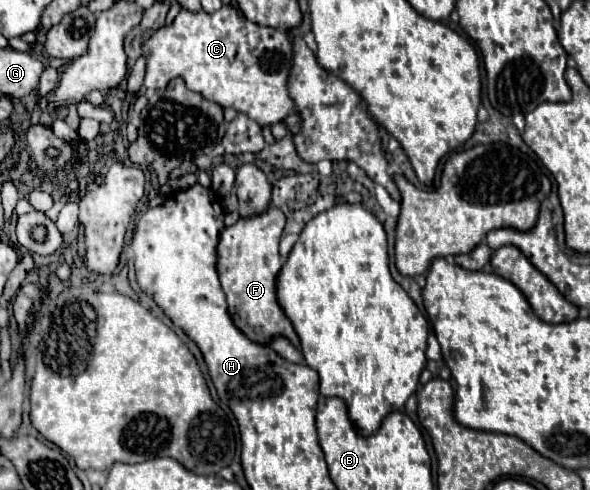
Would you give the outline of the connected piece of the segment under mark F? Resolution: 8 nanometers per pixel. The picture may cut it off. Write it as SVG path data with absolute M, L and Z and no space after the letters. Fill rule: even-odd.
M273 205L265 215L257 219L239 219L233 227L227 227L221 233L217 247L217 271L221 287L227 295L229 315L233 323L255 343L267 345L273 337L283 335L295 347L299 347L299 337L287 319L285 311L277 303L277 275L283 267L279 255L279 239L285 227L283 211Z

